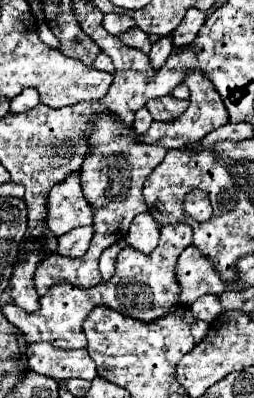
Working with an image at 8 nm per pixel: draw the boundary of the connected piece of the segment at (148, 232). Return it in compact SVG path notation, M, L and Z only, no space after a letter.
M141 213L131 223L125 241L131 247L135 247L137 251L149 253L151 249L157 247L157 241L159 241L159 225L155 223L155 219L149 213Z

